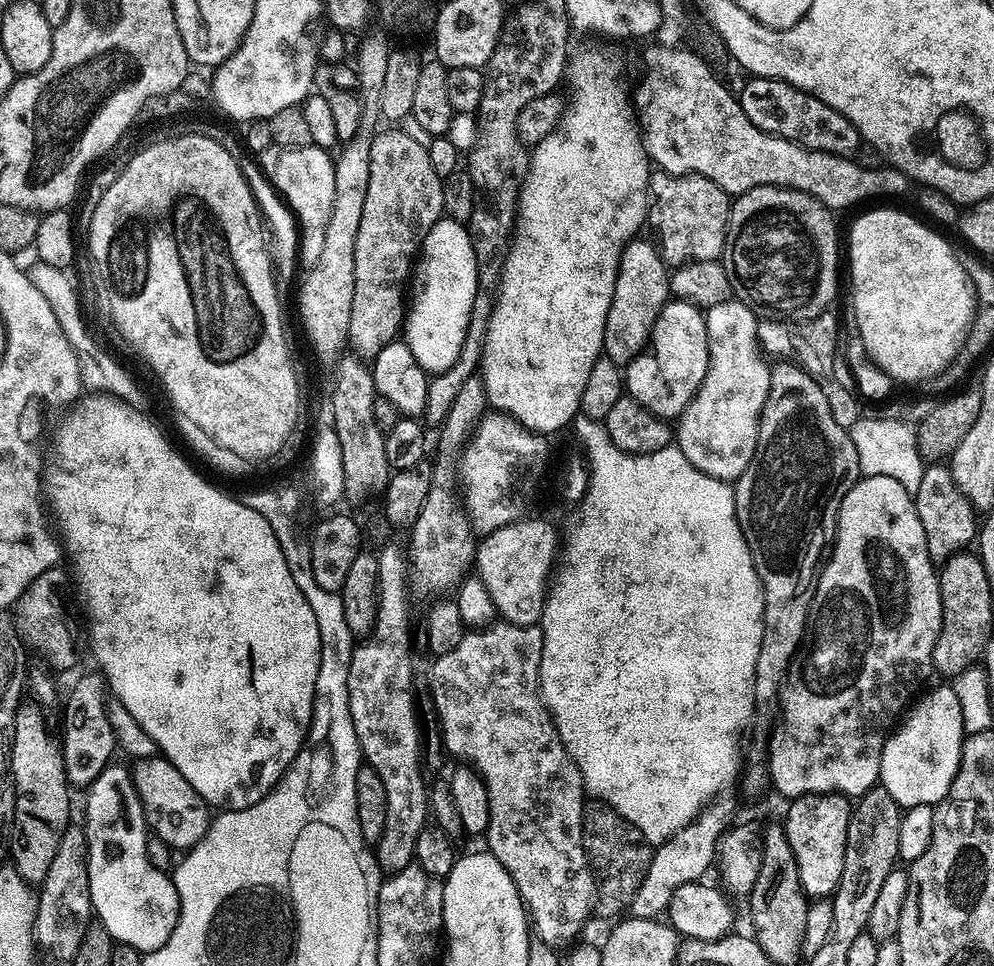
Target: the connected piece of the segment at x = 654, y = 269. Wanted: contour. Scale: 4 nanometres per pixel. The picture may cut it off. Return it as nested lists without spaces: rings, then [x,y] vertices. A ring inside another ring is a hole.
[[[637,238],[631,240],[620,259],[618,278],[614,282],[614,298],[610,302],[610,310],[606,314],[606,330],[604,331],[603,355],[621,366],[631,364],[641,352],[647,349],[652,338],[652,327],[658,314],[670,299],[670,269],[660,256],[660,249],[651,239]]]

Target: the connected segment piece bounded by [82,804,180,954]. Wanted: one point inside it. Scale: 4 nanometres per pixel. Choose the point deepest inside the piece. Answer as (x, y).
(137, 903)

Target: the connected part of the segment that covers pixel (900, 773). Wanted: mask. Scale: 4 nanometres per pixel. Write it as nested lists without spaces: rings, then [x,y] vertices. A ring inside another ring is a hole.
[[[950,686],[930,688],[907,709],[902,723],[884,741],[879,783],[884,791],[890,794],[890,798],[894,798],[894,802],[900,805],[901,809],[922,806],[923,804],[933,806],[939,804],[940,799],[950,790],[960,765],[960,751],[964,745],[966,733],[962,718],[962,706],[958,706],[958,694],[954,694],[954,690]]]

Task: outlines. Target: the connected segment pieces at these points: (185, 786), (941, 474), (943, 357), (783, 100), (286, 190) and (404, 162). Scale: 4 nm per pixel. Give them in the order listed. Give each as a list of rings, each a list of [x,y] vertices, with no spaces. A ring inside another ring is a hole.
[[[163,755],[137,759],[130,768],[133,785],[144,807],[147,827],[174,850],[190,850],[208,833],[210,806]]]
[[[943,463],[928,464],[922,474],[922,483],[914,493],[914,499],[922,530],[926,530],[926,550],[933,564],[943,566],[949,558],[965,551],[971,540],[973,543],[977,539],[977,509],[956,489],[951,467]]]
[[[876,208],[873,212],[864,212],[852,224],[848,232],[848,260],[852,263],[852,300],[850,306],[857,316],[858,334],[862,334],[862,342],[866,346],[866,354],[874,361],[881,370],[892,379],[893,382],[900,380],[904,384],[916,384],[919,380],[935,381],[940,373],[947,371],[953,360],[961,355],[965,347],[968,330],[976,318],[976,291],[972,280],[966,274],[963,259],[935,232],[935,227],[929,226],[923,219],[915,220],[896,208]]]
[[[765,76],[748,78],[744,89],[738,92],[738,99],[746,118],[750,118],[758,130],[781,136],[783,140],[801,144],[815,152],[852,158],[862,143],[858,130],[845,116],[838,114],[838,110],[826,106],[826,102],[817,96],[787,84],[784,80],[771,80]]]
[[[315,146],[306,148],[270,147],[262,153],[262,172],[271,181],[272,186],[295,216],[299,229],[298,264],[307,270],[318,262],[322,255],[322,246],[326,239],[326,222],[330,222],[330,206],[334,206],[334,160],[325,149]]]
[[[403,130],[377,131],[370,146],[370,186],[366,186],[366,202],[362,205],[362,222],[358,226],[358,242],[354,242],[354,302],[350,310],[347,347],[365,362],[375,360],[386,345],[401,335],[406,319],[404,283],[410,280],[420,244],[430,234],[430,226],[444,216],[443,179],[430,166],[427,147],[419,145]]]

